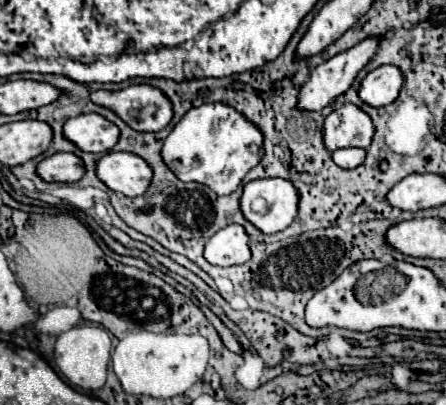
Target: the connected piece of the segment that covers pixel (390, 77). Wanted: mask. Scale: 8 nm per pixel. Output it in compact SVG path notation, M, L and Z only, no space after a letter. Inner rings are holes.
M379 66L363 78L357 94L365 104L379 108L379 106L391 104L399 96L401 84L403 84L403 78L399 68Z

